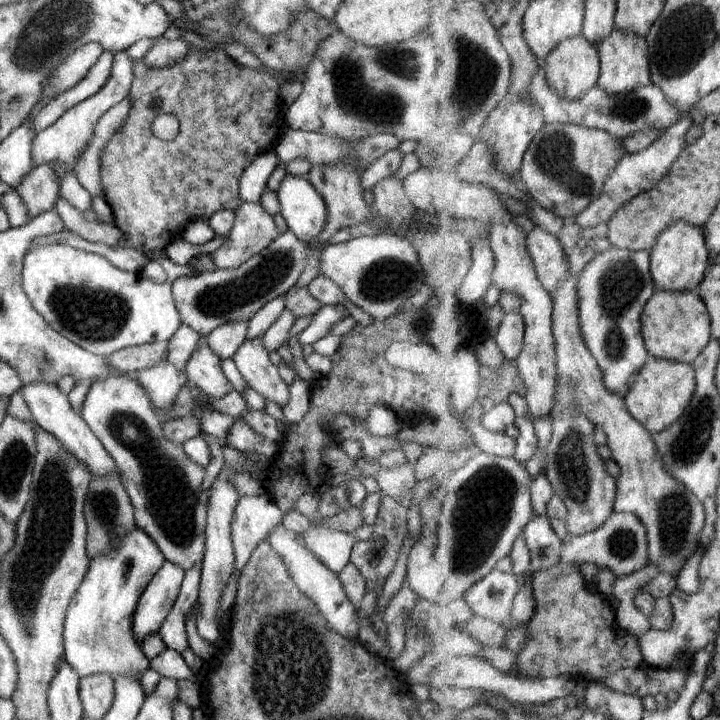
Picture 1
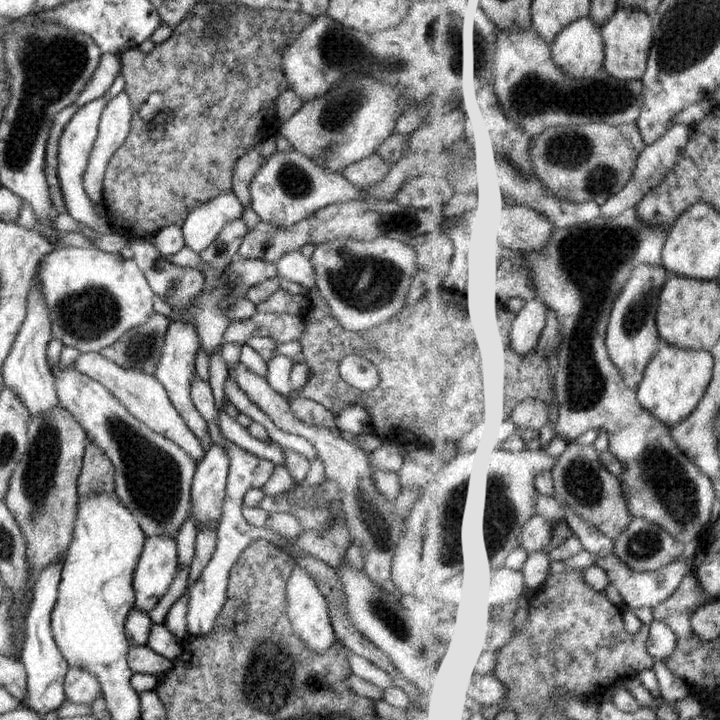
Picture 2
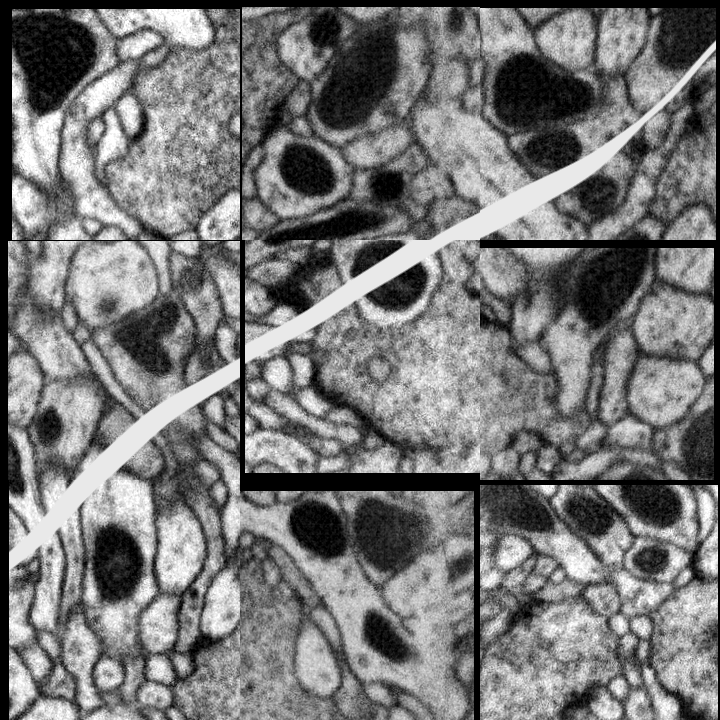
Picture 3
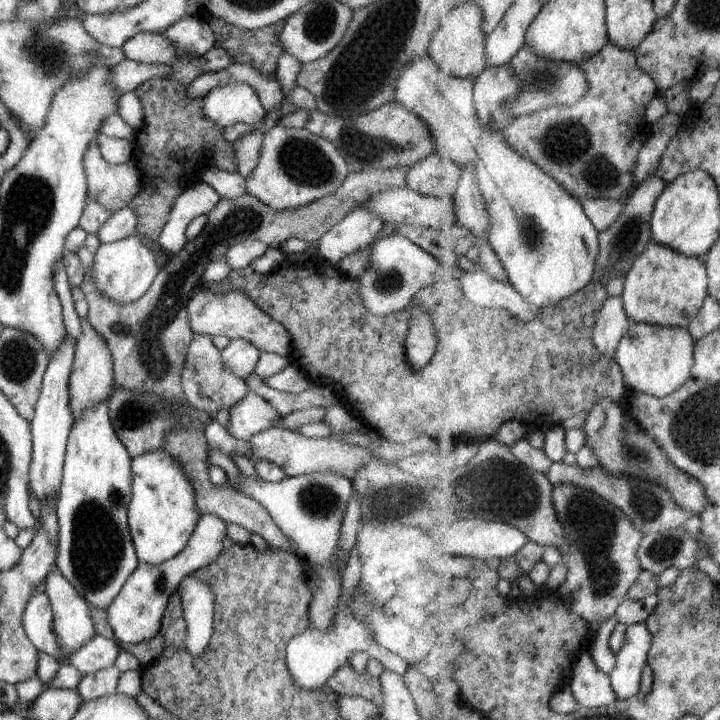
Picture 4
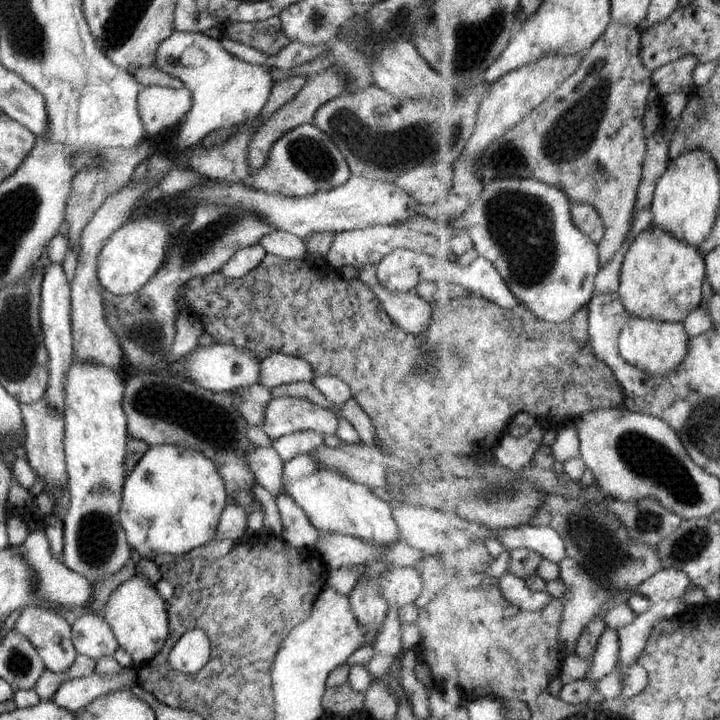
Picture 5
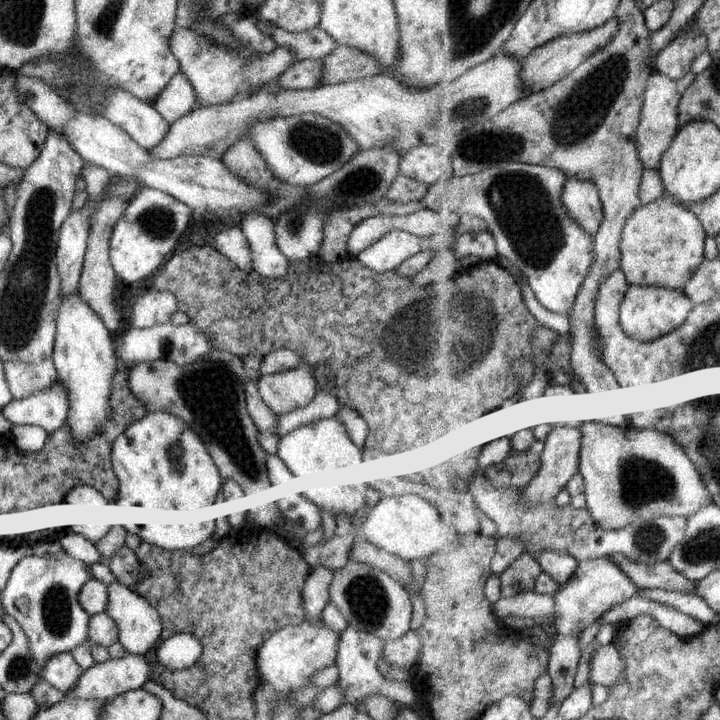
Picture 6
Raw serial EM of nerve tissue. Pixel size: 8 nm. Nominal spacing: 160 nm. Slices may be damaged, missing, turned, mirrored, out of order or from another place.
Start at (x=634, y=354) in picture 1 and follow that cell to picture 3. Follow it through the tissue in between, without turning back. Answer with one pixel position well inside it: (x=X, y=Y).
(x=622, y=354)

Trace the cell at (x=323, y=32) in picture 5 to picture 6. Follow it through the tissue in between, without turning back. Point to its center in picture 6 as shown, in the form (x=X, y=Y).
(x=295, y=6)

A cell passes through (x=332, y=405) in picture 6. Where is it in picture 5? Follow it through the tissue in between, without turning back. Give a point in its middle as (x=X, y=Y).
(x=300, y=442)

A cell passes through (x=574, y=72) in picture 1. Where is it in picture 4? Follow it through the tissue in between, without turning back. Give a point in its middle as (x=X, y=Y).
(x=574, y=28)

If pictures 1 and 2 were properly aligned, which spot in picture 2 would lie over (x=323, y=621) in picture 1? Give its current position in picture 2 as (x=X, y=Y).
(x=311, y=620)

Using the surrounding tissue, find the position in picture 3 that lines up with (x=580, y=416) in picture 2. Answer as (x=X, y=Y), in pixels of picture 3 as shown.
(x=572, y=436)

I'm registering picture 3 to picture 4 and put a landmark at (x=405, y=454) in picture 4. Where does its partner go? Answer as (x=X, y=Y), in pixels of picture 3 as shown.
(x=417, y=457)

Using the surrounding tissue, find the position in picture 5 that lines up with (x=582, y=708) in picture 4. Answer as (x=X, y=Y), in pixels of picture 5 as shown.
(x=583, y=706)

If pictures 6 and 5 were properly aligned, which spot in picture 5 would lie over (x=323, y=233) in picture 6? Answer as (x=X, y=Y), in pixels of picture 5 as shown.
(x=329, y=253)

